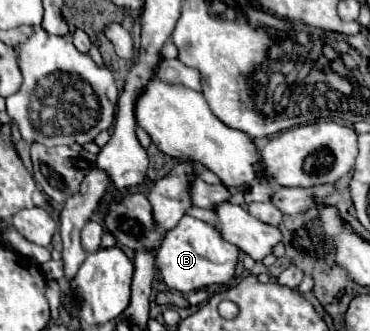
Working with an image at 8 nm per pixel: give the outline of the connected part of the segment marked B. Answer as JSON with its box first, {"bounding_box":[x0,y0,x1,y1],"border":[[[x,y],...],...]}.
{"bounding_box":[156,214,240,292],"border":[[[186,214],[172,230],[166,232],[162,248],[156,254],[156,268],[160,268],[160,276],[170,290],[192,292],[210,284],[226,284],[234,276],[238,254],[240,250],[226,242],[216,226]]]}

